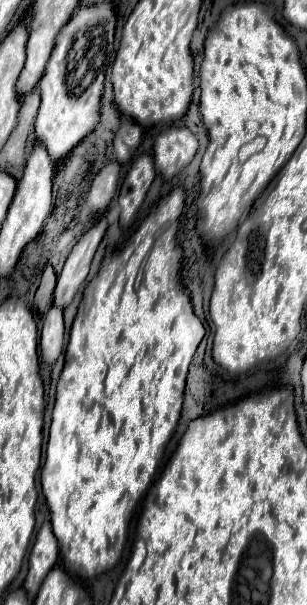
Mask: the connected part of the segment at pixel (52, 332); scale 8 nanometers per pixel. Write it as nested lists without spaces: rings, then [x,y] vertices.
[[[51,307],[43,319],[41,331],[41,357],[47,365],[53,365],[63,351],[65,327],[63,327],[63,309]]]

